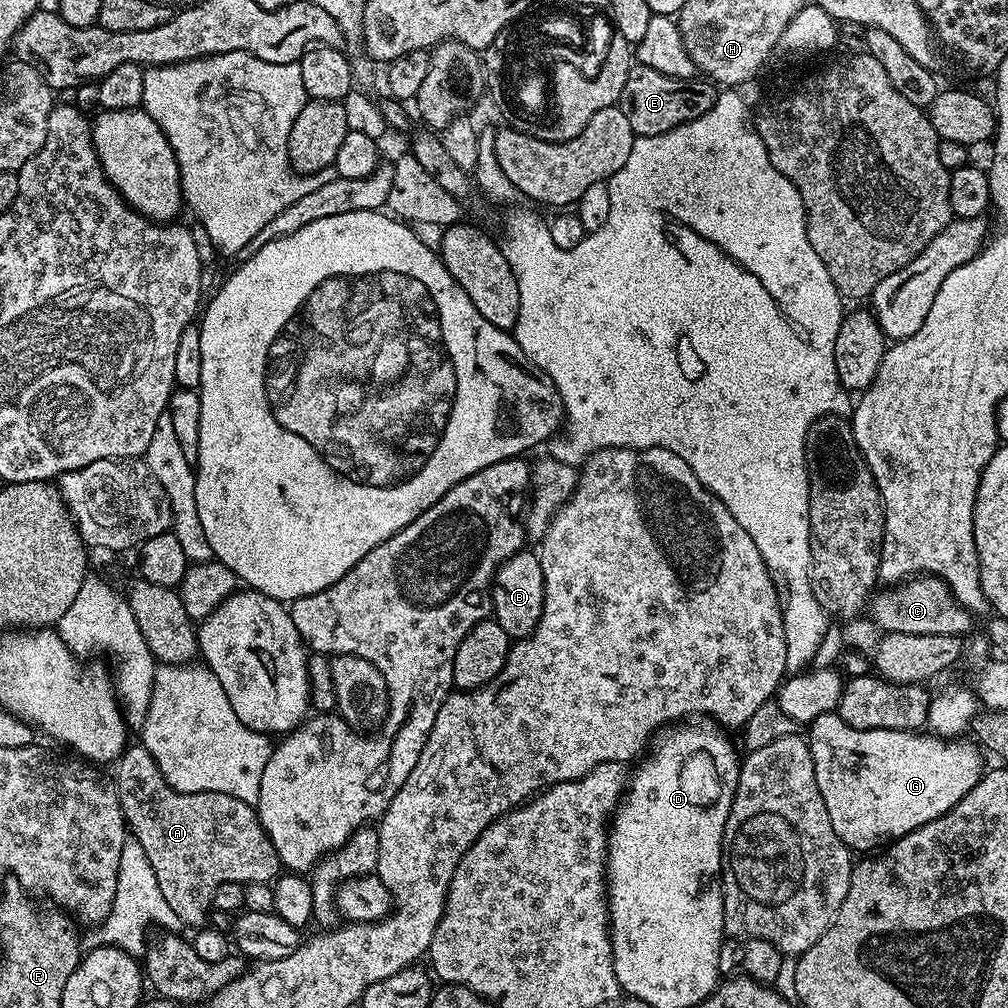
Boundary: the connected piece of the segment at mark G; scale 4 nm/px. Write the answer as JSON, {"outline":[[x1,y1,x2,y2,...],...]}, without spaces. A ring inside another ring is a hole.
{"outline":[[824,712,807,725,806,739,814,758,814,778,818,782,822,802,826,802,826,814,830,814,834,834,842,838,853,853,871,853,918,830,926,822,936,820,949,812,966,794,970,794,984,775,986,765,980,757,981,749,971,739,920,735,924,734,904,734,894,738,890,730,858,730,836,712]]}

